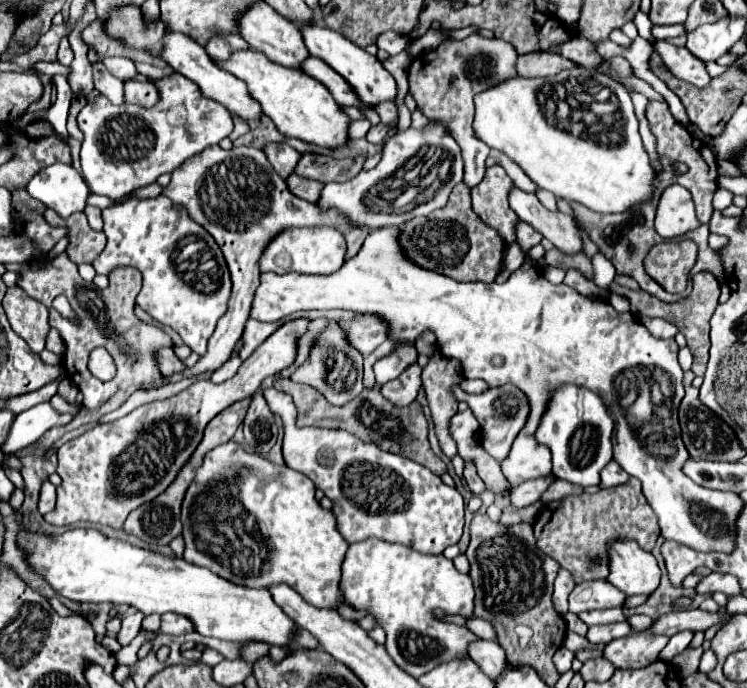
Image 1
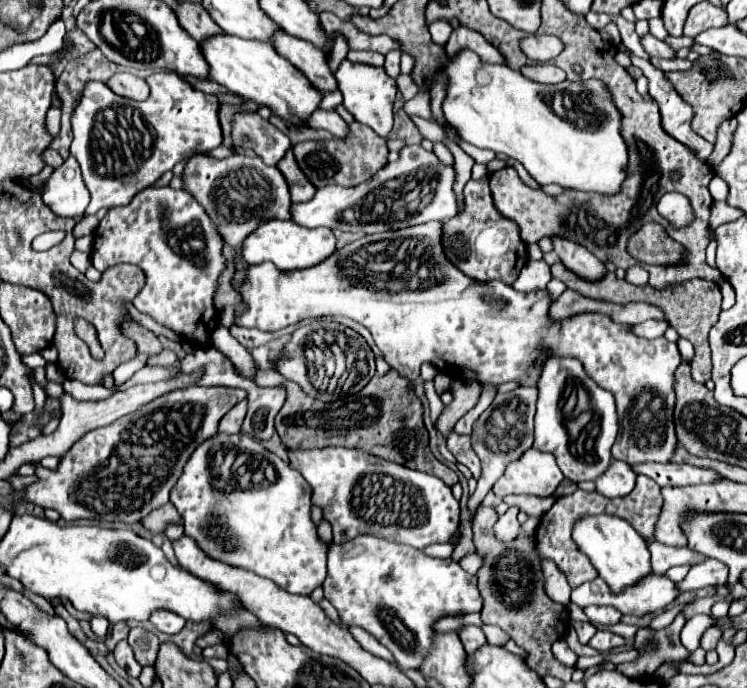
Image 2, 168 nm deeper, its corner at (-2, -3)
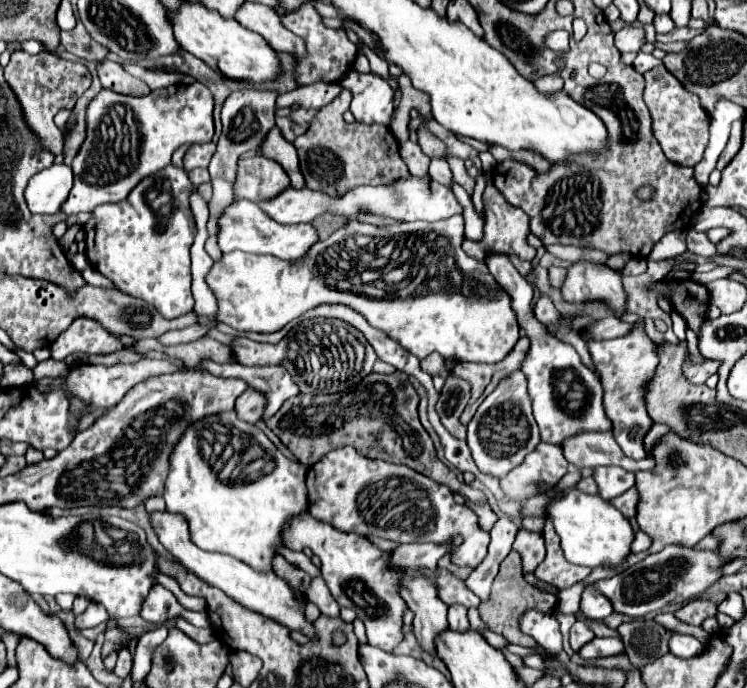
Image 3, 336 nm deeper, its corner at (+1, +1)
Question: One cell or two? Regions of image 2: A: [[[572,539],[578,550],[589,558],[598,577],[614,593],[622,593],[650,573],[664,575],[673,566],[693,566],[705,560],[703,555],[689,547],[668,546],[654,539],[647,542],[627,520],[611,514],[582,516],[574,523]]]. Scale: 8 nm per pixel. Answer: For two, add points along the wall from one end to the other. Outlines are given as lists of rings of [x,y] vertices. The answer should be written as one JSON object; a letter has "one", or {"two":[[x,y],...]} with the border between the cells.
{"A":{"two":[[647,542],[646,547],[650,555],[649,562],[652,572]]}}

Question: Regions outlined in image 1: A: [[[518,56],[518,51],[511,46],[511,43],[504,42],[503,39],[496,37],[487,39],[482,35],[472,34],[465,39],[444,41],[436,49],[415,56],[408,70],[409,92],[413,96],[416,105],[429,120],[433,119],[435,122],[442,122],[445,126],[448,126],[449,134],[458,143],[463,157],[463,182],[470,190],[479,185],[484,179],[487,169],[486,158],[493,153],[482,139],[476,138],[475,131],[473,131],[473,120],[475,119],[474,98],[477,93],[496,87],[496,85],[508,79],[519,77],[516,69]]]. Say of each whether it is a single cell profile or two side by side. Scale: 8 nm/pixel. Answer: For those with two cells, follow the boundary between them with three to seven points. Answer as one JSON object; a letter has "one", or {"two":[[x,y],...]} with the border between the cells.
{"A":"one"}

